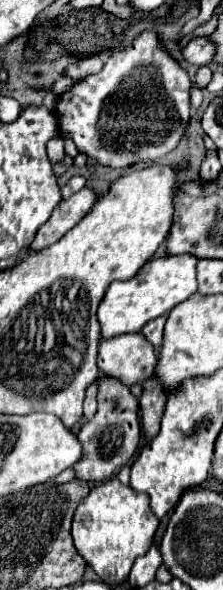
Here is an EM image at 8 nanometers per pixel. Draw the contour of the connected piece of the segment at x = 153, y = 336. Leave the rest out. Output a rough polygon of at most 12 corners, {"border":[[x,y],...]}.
{"border":[[161,319],[147,323],[141,333],[155,351],[161,349],[163,343],[163,325]]}

